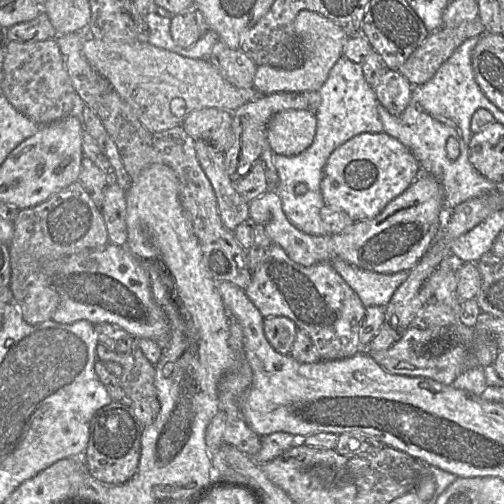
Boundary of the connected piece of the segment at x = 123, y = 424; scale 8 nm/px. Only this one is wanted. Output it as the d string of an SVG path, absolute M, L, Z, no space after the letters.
M113 401L99 409L92 418L89 443L83 454L90 474L95 479L110 484L129 481L138 470L142 429L143 426L126 401Z

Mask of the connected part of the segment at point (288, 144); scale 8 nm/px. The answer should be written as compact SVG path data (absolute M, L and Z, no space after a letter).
M310 109L281 111L268 122L268 146L274 154L299 155L313 143L316 129L316 112Z

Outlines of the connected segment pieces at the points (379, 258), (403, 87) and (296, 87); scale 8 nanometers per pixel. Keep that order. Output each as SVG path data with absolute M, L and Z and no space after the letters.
M421 173L401 195L392 200L373 219L355 222L338 234L306 234L287 219L282 202L274 190L249 203L249 221L264 228L272 243L280 246L297 264L310 267L318 263L343 260L355 267L383 274L412 270L440 235L443 218L443 190L430 174Z
M386 69L375 93L378 102L391 115L399 116L410 103L413 87L398 71Z
M301 10L297 14L294 21L294 32L301 49L301 64L293 70L268 65L257 66L253 82L259 94L319 91L326 82L330 70L343 56L343 48L350 38L335 22L310 10Z

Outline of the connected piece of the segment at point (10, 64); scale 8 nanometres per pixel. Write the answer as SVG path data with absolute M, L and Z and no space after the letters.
M56 39L33 43L8 41L1 87L7 100L17 111L41 126L70 116L77 95Z

